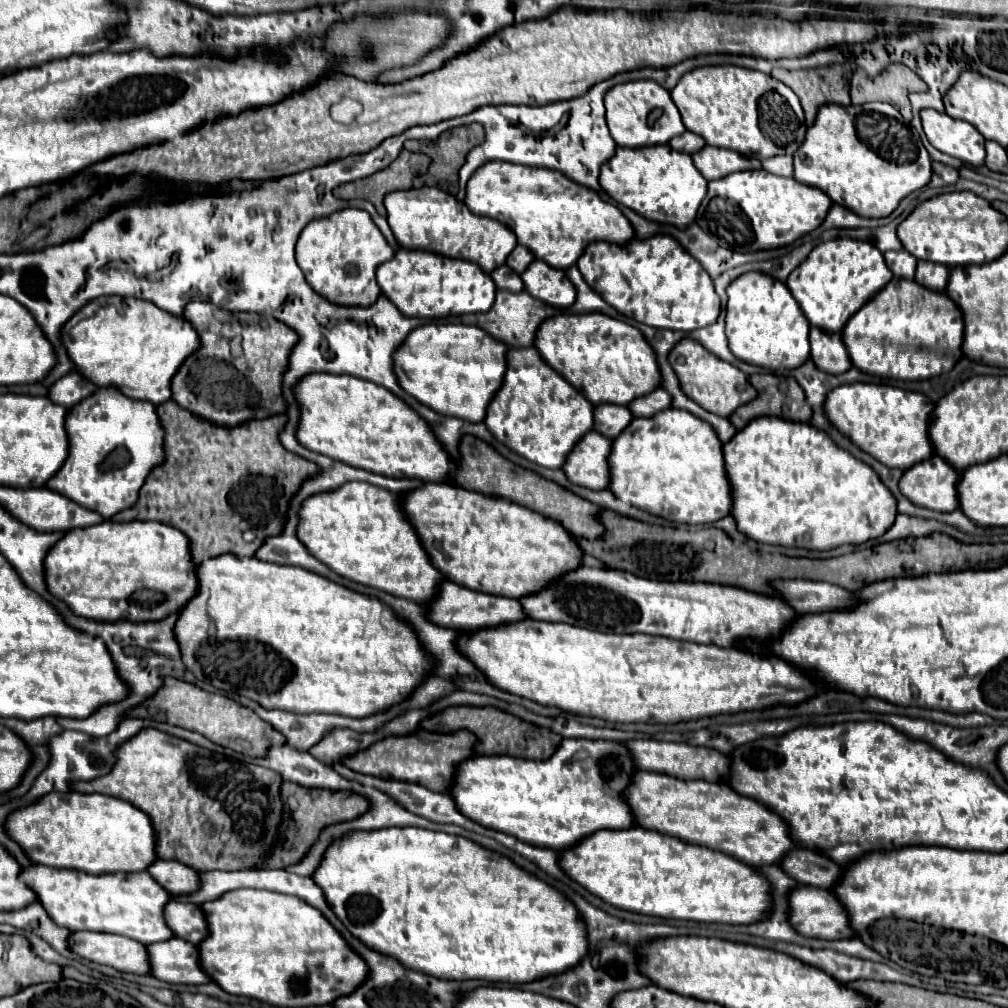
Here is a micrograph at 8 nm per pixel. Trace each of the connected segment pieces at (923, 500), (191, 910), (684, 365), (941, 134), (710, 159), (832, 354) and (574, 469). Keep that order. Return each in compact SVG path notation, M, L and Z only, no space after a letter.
M933 454L903 474L901 490L913 504L953 512L959 508L959 496L955 496L955 480L959 480L959 476L961 474L947 460Z
M171 900L165 912L165 920L177 938L187 940L191 944L203 942L203 936L207 936L207 918L203 916L199 904Z
M689 338L681 340L675 346L669 360L671 360L673 370L679 376L683 392L691 400L695 400L699 406L703 406L705 410L709 410L717 416L729 418L731 412L735 412L735 408L739 408L739 406L751 402L753 398L757 398L757 390L751 386L745 372L741 372L739 368L735 368L733 364L729 364L725 360L719 360L715 354L707 352L707 348L703 348L695 340L689 340Z
M931 108L921 110L921 122L927 140L937 150L955 156L971 166L981 166L985 162L985 138L969 122L955 120L945 112Z
M705 146L699 152L695 152L693 164L707 180L719 180L739 170L761 168L761 162L757 158L747 158L735 150L725 150L725 148L715 148L715 146Z
M823 330L811 332L811 358L829 374L843 374L853 366L841 334L827 334Z
M589 432L587 436L583 436L563 466L569 480L591 490L605 490L611 480L611 444L613 442L599 432Z

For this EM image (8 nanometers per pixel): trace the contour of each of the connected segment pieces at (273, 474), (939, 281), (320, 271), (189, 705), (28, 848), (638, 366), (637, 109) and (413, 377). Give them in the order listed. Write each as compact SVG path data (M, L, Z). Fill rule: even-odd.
M165 402L157 406L157 414L165 430L165 462L147 476L147 482L139 492L137 504L129 510L119 512L113 520L115 522L153 520L153 522L163 522L179 528L191 540L191 552L193 552L195 564L211 560L219 554L253 558L259 544L263 544L267 536L279 536L279 532L283 532L283 524L287 522L289 502L299 492L303 482L319 474L319 466L301 458L299 454L285 450L283 444L279 442L279 434L287 424L287 416L281 414L265 420L251 420L235 428L223 428L179 408L175 402ZM201 500L217 504L225 512L223 518L219 522L217 518L211 522L209 514L201 516L199 514L201 508L195 508L195 504Z
M919 262L915 280L919 284L923 284L925 288L943 292L945 286L947 286L947 280L949 280L949 268L943 268L941 264L923 264L923 262Z
M357 208L311 220L297 240L297 264L309 286L339 306L371 306L381 294L375 270L379 264L391 260L393 254L393 248L373 224L371 216Z
M165 678L163 688L153 698L149 698L147 702L131 710L129 716L131 718L153 718L157 722L169 722L173 726L199 732L207 736L211 742L231 748L251 758L267 756L267 748L271 748L273 744L277 746L285 744L285 736L279 730L275 730L271 724L263 722L251 708L245 708L227 696L205 692L197 688L195 684L183 682L177 678Z
M51 792L39 802L13 812L7 818L9 836L23 846L29 858L37 864L53 868L73 868L89 874L115 874L115 872L143 872L157 858L157 832L151 818L133 804L105 796L105 794L79 794L79 792Z
M601 312L557 314L539 326L535 348L571 386L597 404L627 406L637 396L645 396L651 388L661 386L661 370L655 350L643 334L621 320Z
M635 80L611 88L605 94L605 108L607 108L607 126L617 146L637 148L637 146L667 144L673 136L685 132L681 114L669 96L669 90L665 90L653 80Z
M427 324L415 328L395 352L395 374L405 392L439 414L483 422L489 400L503 384L509 344L495 340L479 326Z

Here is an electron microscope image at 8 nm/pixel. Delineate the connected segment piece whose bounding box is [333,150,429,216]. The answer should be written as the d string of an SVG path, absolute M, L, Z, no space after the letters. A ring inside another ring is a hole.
M401 150L399 158L391 166L375 172L373 176L349 184L341 184L333 192L337 198L369 200L379 212L379 216L385 216L383 196L393 190L409 190L413 186L413 178L417 174L425 174L427 166L429 166L429 158L425 154L413 154L409 150Z

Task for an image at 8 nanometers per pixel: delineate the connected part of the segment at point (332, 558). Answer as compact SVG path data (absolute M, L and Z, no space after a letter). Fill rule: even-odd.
M347 482L335 492L323 492L319 496L307 498L301 506L299 516L301 516L299 530L297 530L299 540L307 544L309 552L315 554L317 560L333 568L337 574L353 582L389 592L399 598L415 600L415 602L427 602L439 594L437 588L443 584L445 576L433 566L429 554L425 552L407 512L401 506L399 494L387 492L385 488L379 488L367 482Z

